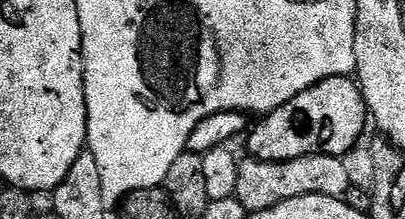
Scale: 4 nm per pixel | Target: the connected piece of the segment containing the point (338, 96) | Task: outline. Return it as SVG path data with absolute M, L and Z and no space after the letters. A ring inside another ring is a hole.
M337 75L292 97L283 107L265 116L260 129L249 132L246 147L255 160L283 163L305 155L347 155L359 146L362 130L368 127L368 112L362 88L350 75Z

